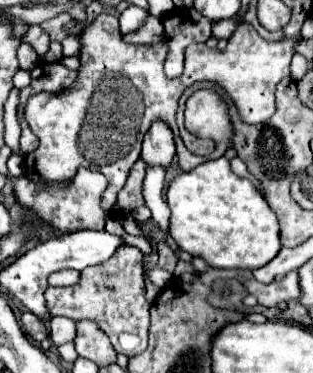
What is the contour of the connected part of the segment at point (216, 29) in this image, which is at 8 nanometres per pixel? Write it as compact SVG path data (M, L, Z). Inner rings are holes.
M236 16L230 18L230 20L222 20L222 22L214 22L212 24L212 34L220 40L220 38L230 38L232 32L236 30Z

